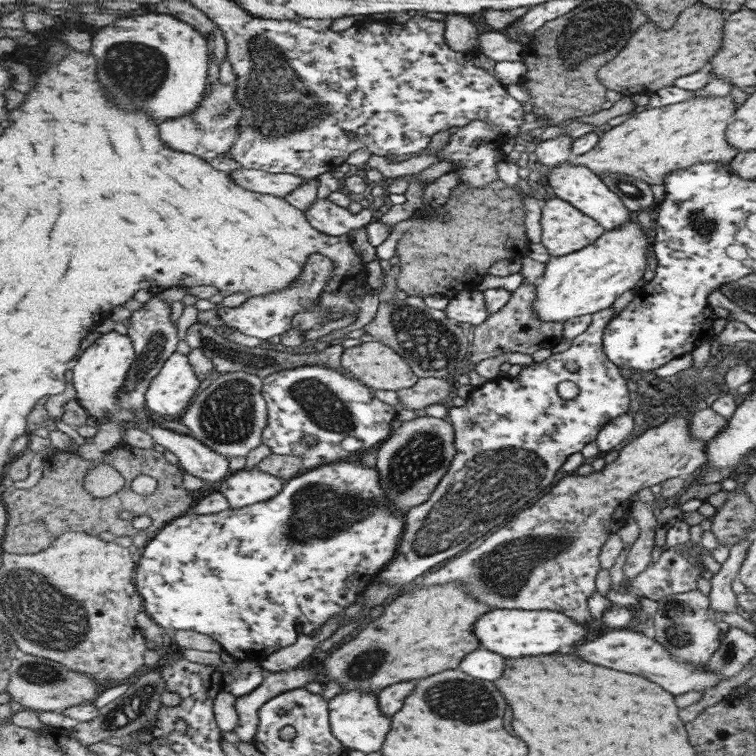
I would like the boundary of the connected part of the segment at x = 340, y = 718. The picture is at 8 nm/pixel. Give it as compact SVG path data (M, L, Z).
M353 689L342 690L329 701L333 735L339 738L345 747L360 750L365 754L379 752L383 748L387 734L393 730L393 720L389 716L385 716L379 700L380 698L377 698L377 694L373 694L373 692Z

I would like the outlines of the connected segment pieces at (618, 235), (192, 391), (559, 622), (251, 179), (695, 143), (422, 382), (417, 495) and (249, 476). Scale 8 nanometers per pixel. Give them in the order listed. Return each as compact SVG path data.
M633 211L632 219L622 228L605 232L587 248L576 253L560 257L551 257L547 263L545 274L537 282L538 300L535 301L535 314L545 322L567 322L567 320L595 315L615 305L621 296L626 300L634 295L637 284L645 280L645 268L649 268L649 252L653 252L653 244L649 244L645 228L641 228L641 220L637 220L637 211Z
M172 354L147 391L146 402L151 412L163 418L182 420L193 396L204 386L197 377L188 355Z
M500 608L491 610L476 622L475 632L483 647L505 658L523 658L537 654L553 654L563 646L575 646L591 634L590 623L581 623L565 614L553 610L519 610Z
M241 168L229 173L232 180L242 188L260 194L284 197L299 185L319 179L303 179L302 176L288 173L271 173L263 170Z
M729 94L723 97L694 95L674 104L649 106L604 132L593 151L573 156L569 162L585 166L599 177L608 173L625 174L648 186L663 185L670 173L698 163L728 164L736 156L735 148L725 142L725 129L733 121L733 113L735 104Z
M429 377L420 378L415 386L411 388L405 388L403 390L398 390L399 398L401 398L401 404L397 405L399 409L403 410L424 410L427 406L431 404L445 403L447 396L451 394L451 382L447 379Z
M425 415L399 425L398 430L394 432L391 438L379 446L375 466L381 474L381 482L385 486L389 500L399 510L397 514L406 514L412 508L427 502L431 498L441 479L448 474L448 470L452 467L456 454L456 430L450 420Z
M243 468L229 474L216 490L228 498L230 508L237 510L275 498L284 490L285 483L283 478L259 468Z

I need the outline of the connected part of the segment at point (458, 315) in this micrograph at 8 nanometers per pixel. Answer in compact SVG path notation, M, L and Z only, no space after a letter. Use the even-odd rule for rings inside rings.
M465 289L457 294L445 308L449 318L456 322L468 322L475 327L483 324L489 317L484 292L476 289Z

